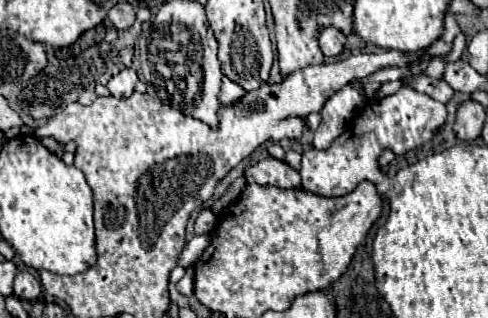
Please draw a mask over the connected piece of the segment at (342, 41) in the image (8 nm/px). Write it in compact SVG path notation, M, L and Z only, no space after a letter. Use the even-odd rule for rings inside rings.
M326 27L320 33L318 41L320 41L320 49L326 57L338 57L344 51L344 45L346 45L346 37L334 27Z

